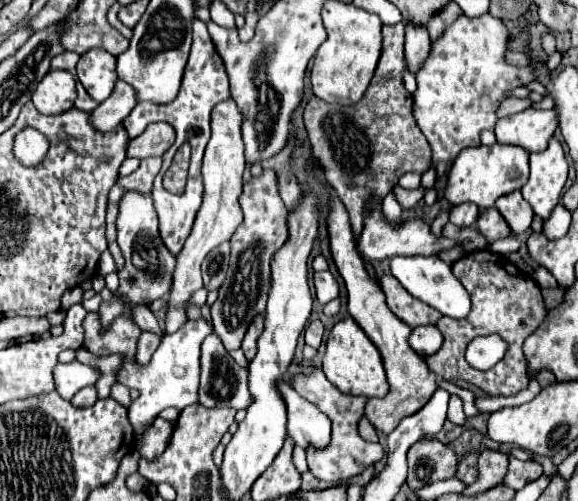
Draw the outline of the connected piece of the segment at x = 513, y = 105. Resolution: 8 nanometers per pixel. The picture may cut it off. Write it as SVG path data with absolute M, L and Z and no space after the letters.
M510 97L506 99L500 109L498 109L498 117L506 117L506 115L514 115L514 113L520 113L524 109L530 109L532 107L532 101L526 97L526 99L518 99L518 97Z

